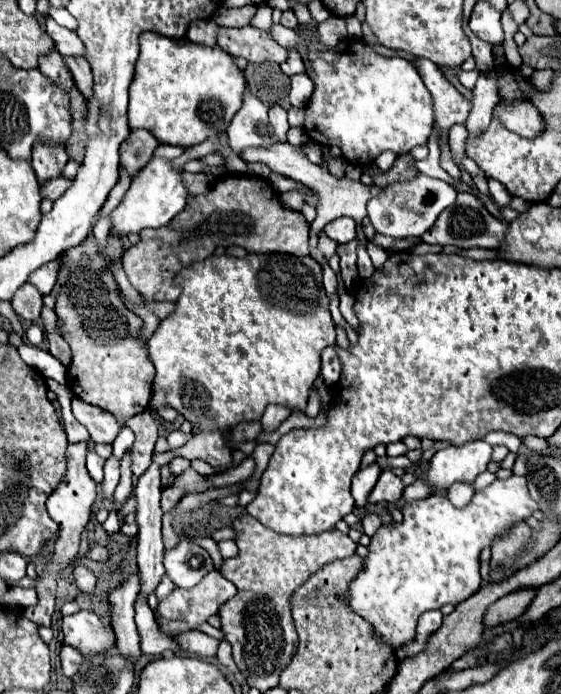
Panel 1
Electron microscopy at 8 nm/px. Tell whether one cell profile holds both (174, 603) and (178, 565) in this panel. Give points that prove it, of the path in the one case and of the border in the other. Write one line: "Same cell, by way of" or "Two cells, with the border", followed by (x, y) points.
Two cells, with the border (175, 587), (182, 587), (183, 589), (192, 589), (194, 585), (200, 583), (200, 581), (208, 573), (210, 573), (210, 571), (213, 571), (216, 568)

